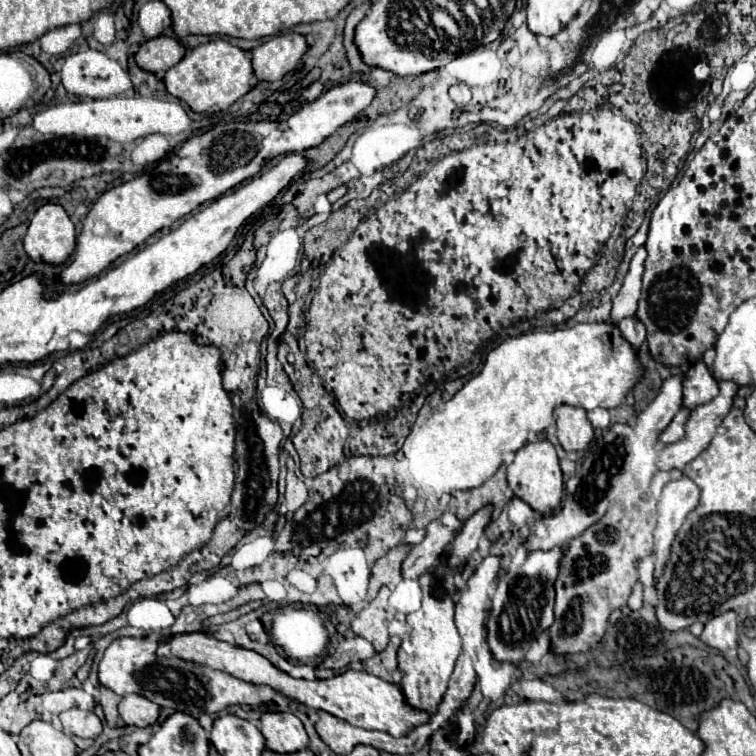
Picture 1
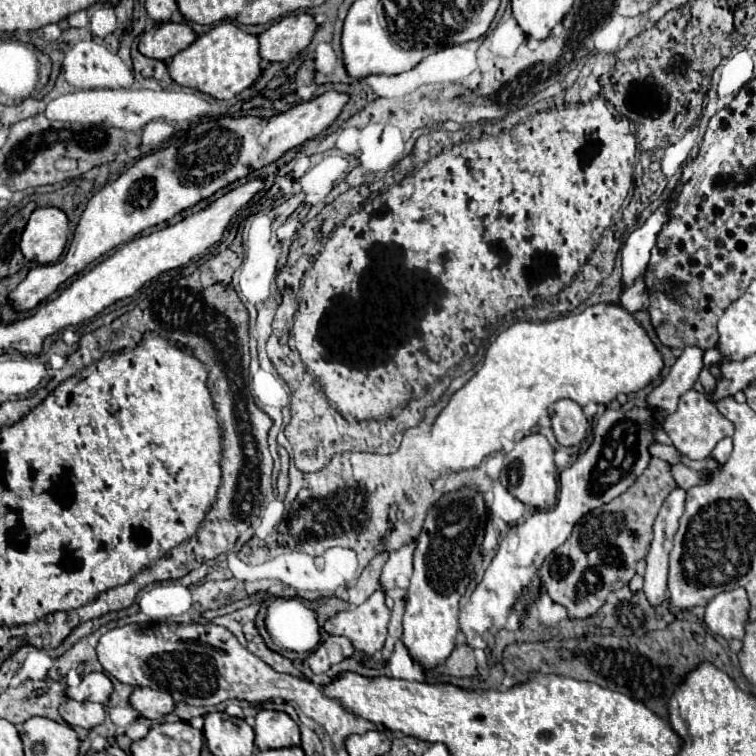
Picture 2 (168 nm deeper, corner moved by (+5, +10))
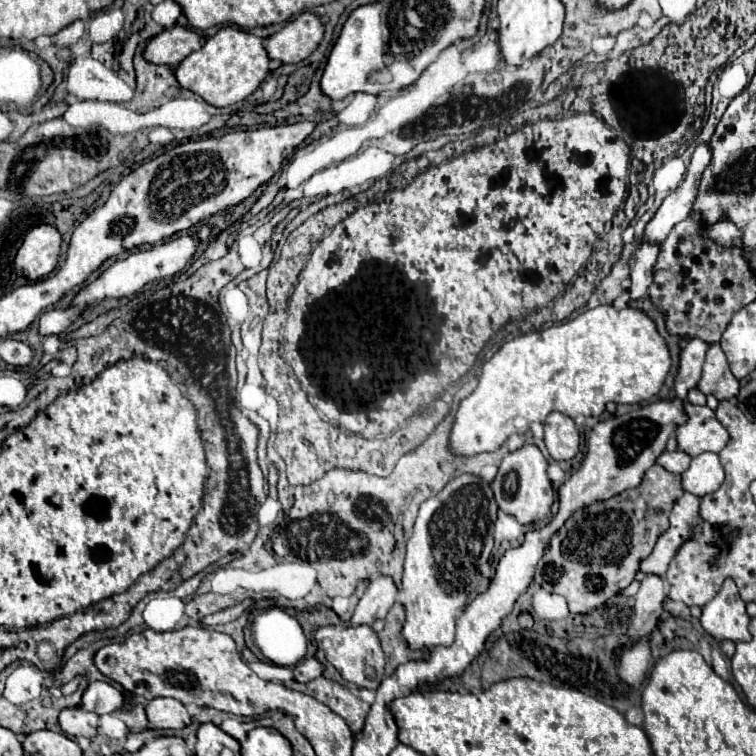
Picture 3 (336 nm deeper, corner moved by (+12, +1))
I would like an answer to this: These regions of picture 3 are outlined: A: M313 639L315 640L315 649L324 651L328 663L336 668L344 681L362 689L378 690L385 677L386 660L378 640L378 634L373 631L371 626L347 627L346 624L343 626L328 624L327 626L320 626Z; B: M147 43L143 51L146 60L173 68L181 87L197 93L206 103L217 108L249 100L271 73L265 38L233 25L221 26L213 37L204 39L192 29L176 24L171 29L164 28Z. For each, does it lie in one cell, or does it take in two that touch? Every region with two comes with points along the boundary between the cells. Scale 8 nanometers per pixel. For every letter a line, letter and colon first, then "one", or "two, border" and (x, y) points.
A: one
B: two, border (204, 39), (201, 46), (193, 50), (174, 69)

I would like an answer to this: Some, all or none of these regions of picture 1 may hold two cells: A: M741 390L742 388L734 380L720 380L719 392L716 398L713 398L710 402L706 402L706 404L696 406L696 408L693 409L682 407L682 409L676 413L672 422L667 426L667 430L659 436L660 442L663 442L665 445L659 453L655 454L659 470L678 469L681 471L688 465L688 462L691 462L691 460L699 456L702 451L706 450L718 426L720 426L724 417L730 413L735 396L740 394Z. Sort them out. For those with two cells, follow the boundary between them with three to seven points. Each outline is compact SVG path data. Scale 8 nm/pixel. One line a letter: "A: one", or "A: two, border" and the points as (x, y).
A: two, border (691, 409), (690, 416), (685, 421), (684, 436), (675, 442), (665, 445)

